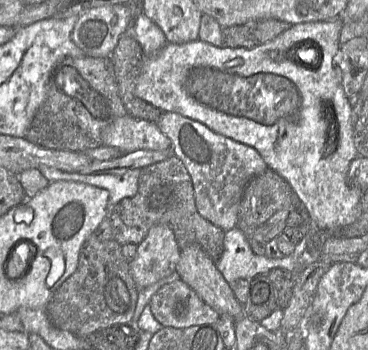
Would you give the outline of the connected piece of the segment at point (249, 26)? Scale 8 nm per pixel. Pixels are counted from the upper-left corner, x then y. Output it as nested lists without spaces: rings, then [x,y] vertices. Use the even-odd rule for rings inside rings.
[[[260,19],[242,25],[224,27],[223,45],[227,48],[252,49],[276,38],[291,26],[277,19]]]

